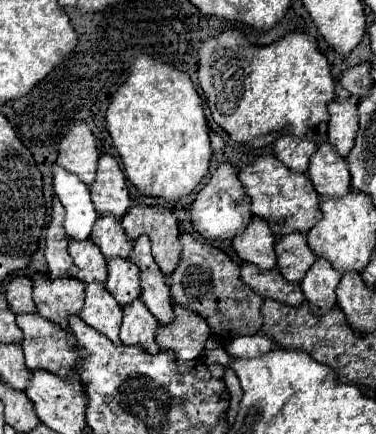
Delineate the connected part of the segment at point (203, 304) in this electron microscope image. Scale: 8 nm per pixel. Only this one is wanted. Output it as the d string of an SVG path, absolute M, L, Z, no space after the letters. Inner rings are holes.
M181 233L181 261L171 275L171 297L175 303L193 309L207 317L211 333L221 341L231 341L237 335L255 335L261 331L263 297L239 279L239 267L229 255L217 247L197 241L191 233ZM235 333L235 335L227 335Z

